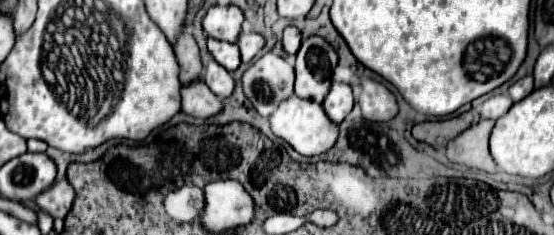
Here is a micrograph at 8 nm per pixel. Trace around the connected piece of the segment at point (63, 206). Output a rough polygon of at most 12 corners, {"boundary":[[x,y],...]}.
{"boundary":[[63,178],[35,198],[51,218],[65,218],[75,200]]}

